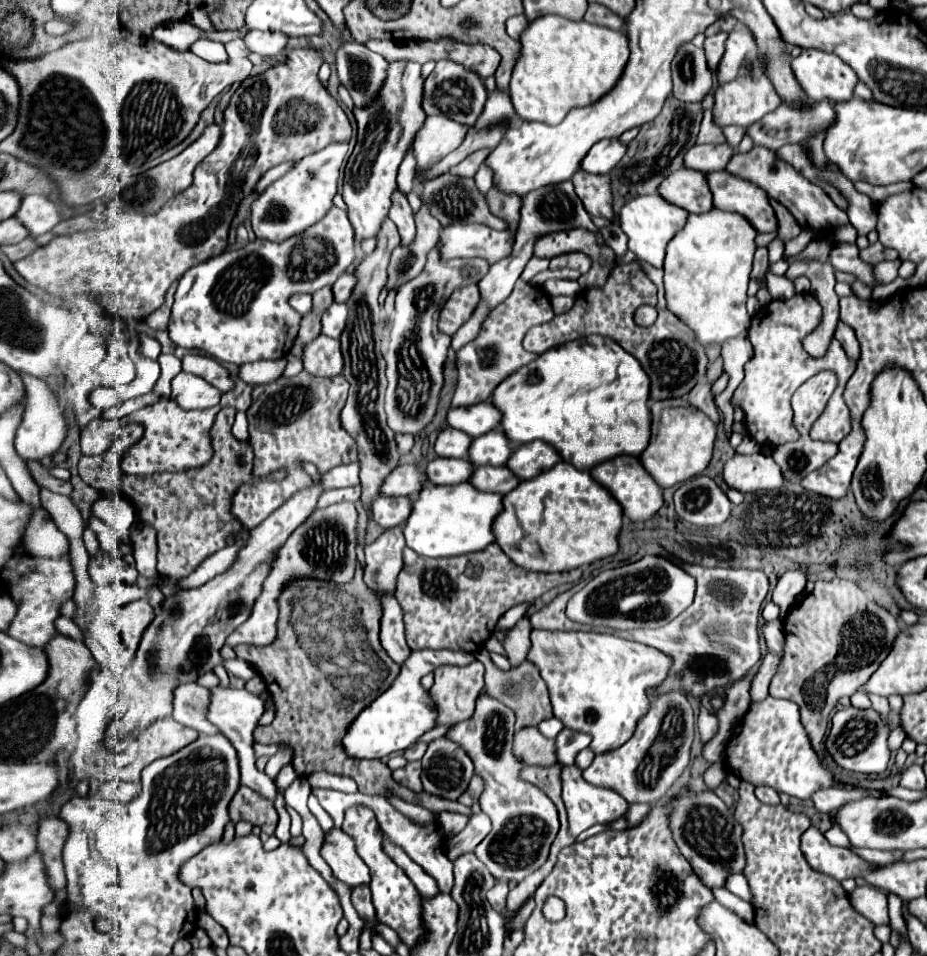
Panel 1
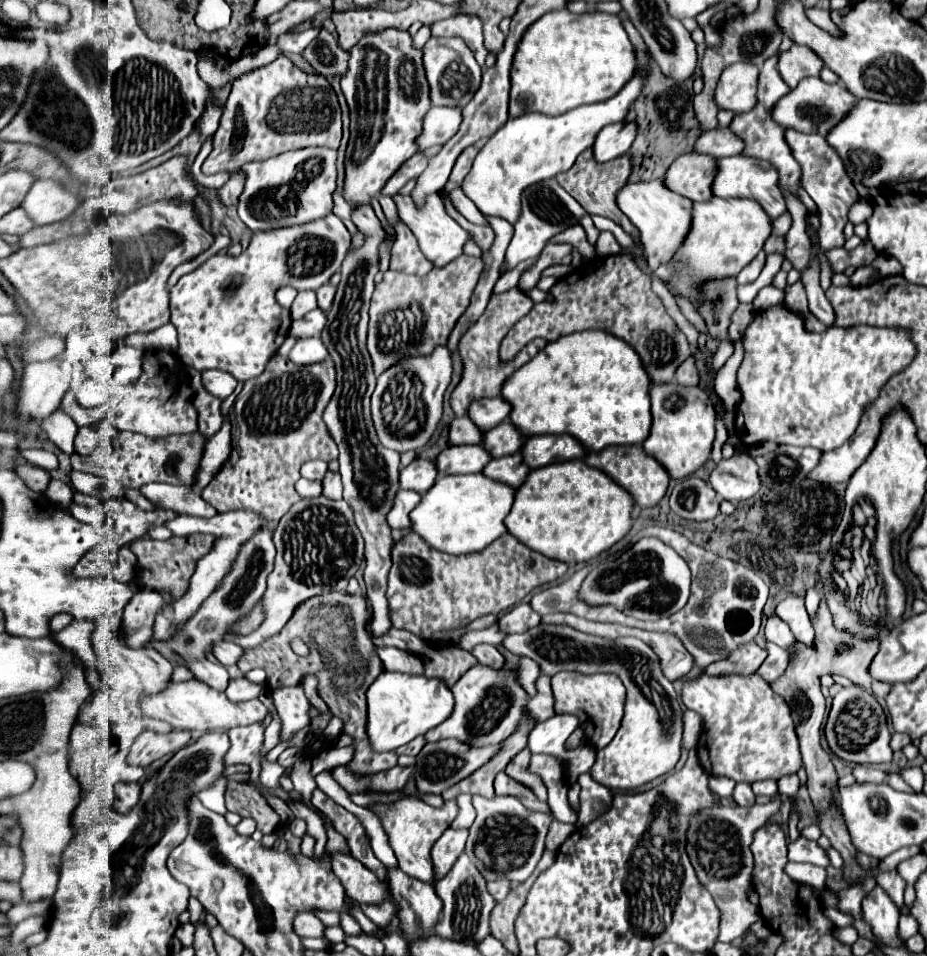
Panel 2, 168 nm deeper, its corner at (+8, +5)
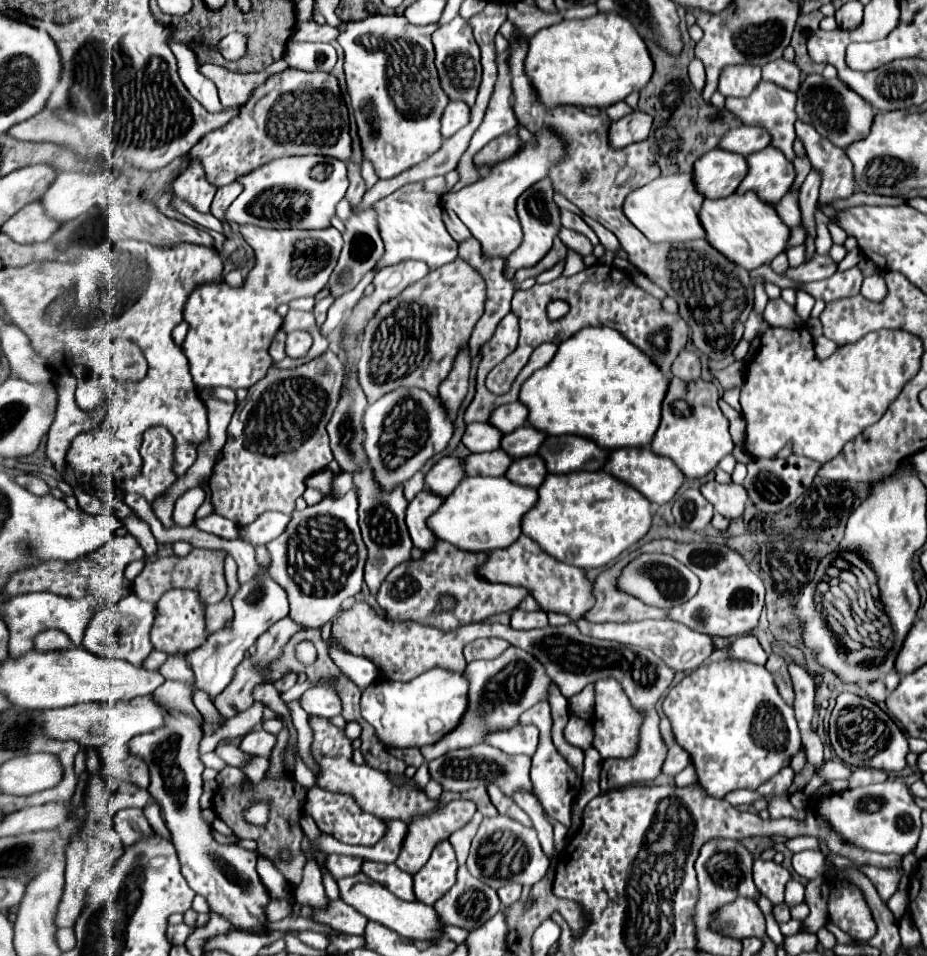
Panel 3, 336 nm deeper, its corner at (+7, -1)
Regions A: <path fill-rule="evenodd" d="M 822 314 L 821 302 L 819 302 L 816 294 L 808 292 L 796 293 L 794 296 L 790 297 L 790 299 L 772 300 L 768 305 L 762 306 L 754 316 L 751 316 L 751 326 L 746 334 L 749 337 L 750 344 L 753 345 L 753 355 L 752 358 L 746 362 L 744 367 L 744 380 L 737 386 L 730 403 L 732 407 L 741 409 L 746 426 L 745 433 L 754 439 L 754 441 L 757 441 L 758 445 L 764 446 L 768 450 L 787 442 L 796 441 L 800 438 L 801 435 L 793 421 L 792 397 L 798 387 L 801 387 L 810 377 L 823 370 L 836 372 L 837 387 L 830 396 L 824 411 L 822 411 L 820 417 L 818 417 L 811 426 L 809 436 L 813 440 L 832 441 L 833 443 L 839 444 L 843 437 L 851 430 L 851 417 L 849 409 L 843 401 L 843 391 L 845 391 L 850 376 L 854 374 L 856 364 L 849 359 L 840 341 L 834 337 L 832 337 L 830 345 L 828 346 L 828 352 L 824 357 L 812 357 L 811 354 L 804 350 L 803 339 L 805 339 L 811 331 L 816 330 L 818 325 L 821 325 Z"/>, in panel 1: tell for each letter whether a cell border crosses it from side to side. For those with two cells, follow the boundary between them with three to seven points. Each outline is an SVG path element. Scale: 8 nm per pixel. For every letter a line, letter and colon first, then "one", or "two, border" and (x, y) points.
A: one

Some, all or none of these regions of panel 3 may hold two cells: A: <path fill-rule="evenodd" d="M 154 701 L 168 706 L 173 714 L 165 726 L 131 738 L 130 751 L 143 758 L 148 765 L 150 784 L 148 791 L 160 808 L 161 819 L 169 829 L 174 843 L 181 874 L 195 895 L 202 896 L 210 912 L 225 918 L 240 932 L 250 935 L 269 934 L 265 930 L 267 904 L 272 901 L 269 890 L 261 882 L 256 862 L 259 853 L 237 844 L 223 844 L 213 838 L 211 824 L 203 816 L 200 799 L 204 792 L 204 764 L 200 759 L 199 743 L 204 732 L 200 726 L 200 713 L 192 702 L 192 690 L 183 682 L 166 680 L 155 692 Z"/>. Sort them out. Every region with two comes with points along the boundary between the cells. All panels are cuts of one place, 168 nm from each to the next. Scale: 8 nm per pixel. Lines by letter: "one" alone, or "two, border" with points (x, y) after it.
A: one

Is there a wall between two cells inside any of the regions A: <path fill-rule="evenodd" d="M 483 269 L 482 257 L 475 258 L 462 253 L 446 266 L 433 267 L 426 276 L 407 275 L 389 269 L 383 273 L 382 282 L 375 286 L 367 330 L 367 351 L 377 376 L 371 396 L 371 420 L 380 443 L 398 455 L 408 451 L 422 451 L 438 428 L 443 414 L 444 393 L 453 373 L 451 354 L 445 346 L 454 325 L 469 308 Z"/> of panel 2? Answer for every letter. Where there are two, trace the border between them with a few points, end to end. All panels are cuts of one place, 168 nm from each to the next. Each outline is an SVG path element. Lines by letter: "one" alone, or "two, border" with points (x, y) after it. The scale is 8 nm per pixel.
A: two, border (444, 347), (436, 346), (427, 355), (401, 359), (377, 377)

